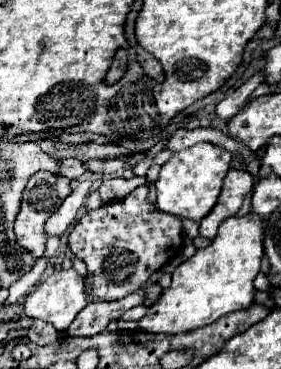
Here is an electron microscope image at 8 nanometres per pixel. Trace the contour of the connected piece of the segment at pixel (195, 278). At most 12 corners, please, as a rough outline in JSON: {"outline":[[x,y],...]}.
{"outline":[[254,214],[228,218],[138,328],[178,334],[248,308],[264,256]]}

